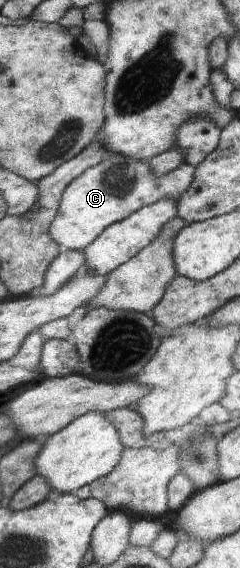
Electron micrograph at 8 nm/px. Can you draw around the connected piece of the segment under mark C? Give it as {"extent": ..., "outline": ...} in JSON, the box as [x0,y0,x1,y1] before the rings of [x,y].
{"extent":[49,155,196,251],"outline":[[[106,155],[98,166],[90,167],[66,187],[60,202],[60,213],[53,220],[49,232],[60,249],[83,251],[114,223],[136,214],[142,207],[164,199],[178,201],[193,185],[196,172],[196,166],[183,162],[168,175],[157,175],[147,162],[133,156]]]}

